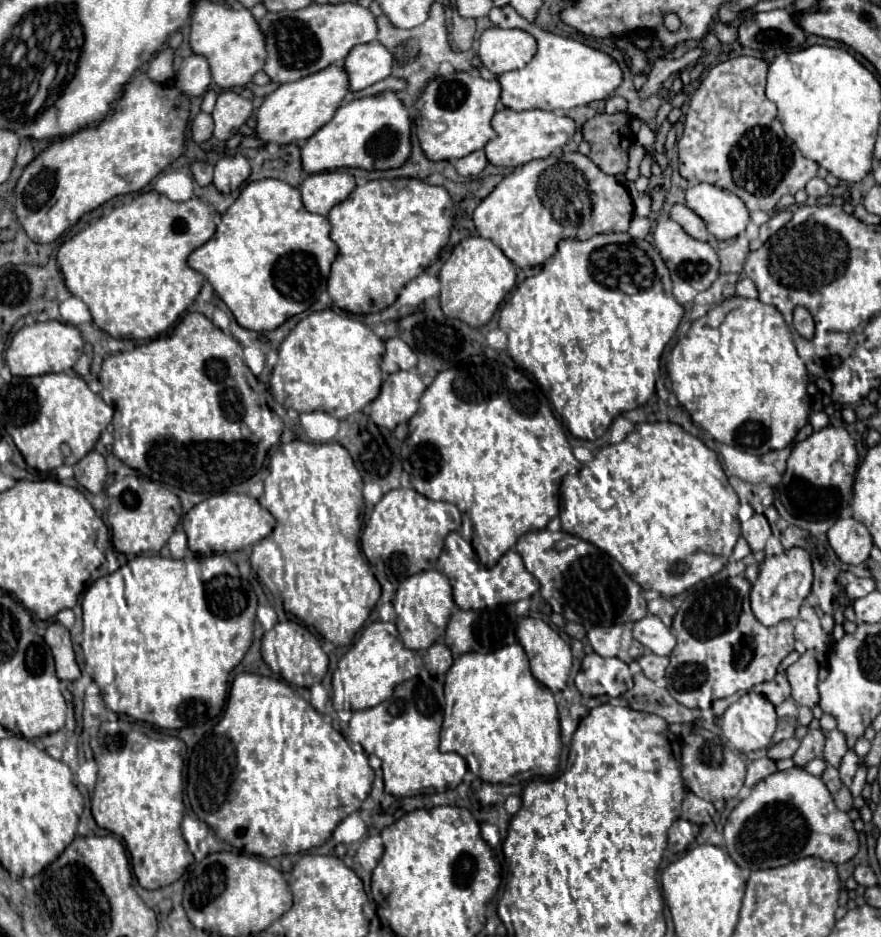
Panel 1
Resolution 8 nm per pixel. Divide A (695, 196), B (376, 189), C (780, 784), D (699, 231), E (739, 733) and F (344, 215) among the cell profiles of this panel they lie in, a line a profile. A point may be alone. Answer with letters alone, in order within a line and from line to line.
A
B F
C
D
E

